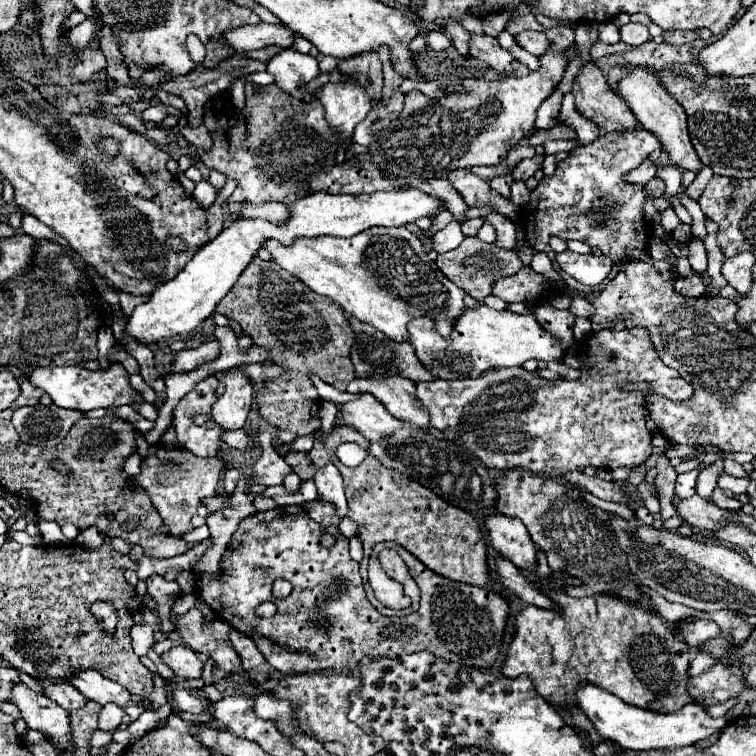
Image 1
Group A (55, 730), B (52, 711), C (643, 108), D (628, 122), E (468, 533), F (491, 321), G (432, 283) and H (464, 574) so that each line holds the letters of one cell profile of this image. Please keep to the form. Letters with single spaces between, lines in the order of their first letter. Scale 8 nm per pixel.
A B
C
D
E H
F
G

